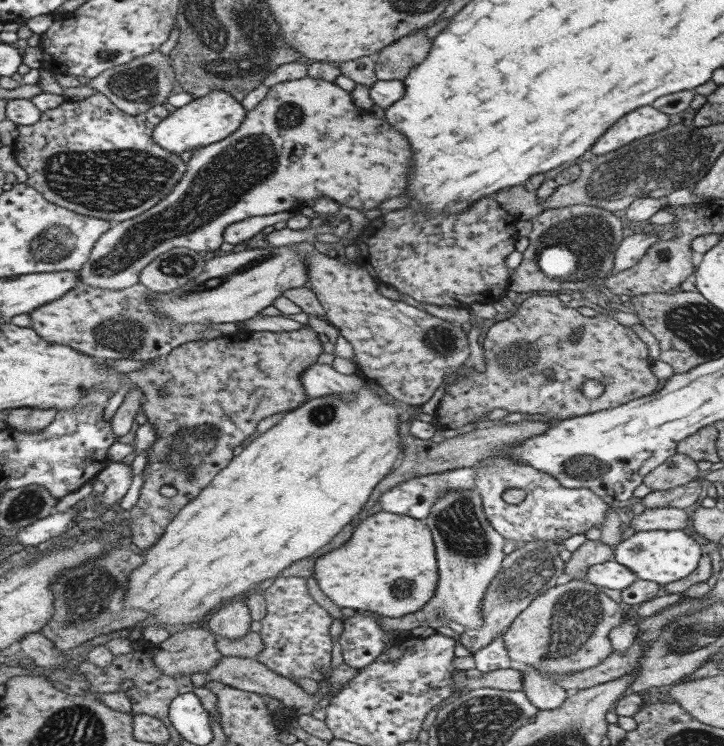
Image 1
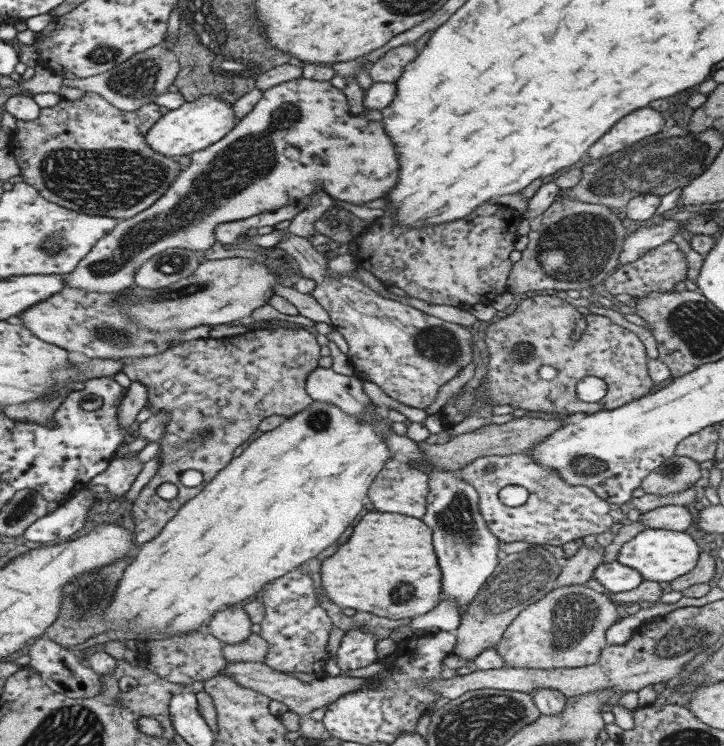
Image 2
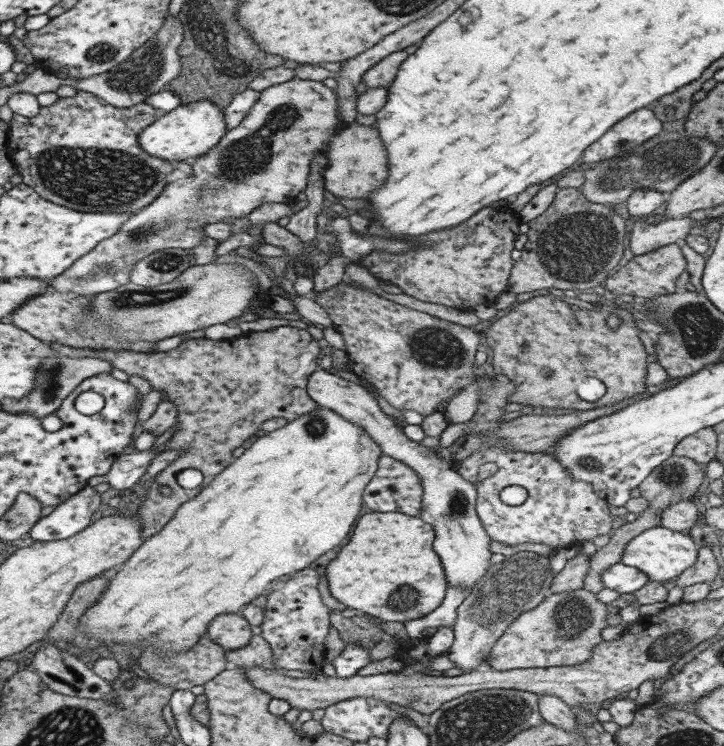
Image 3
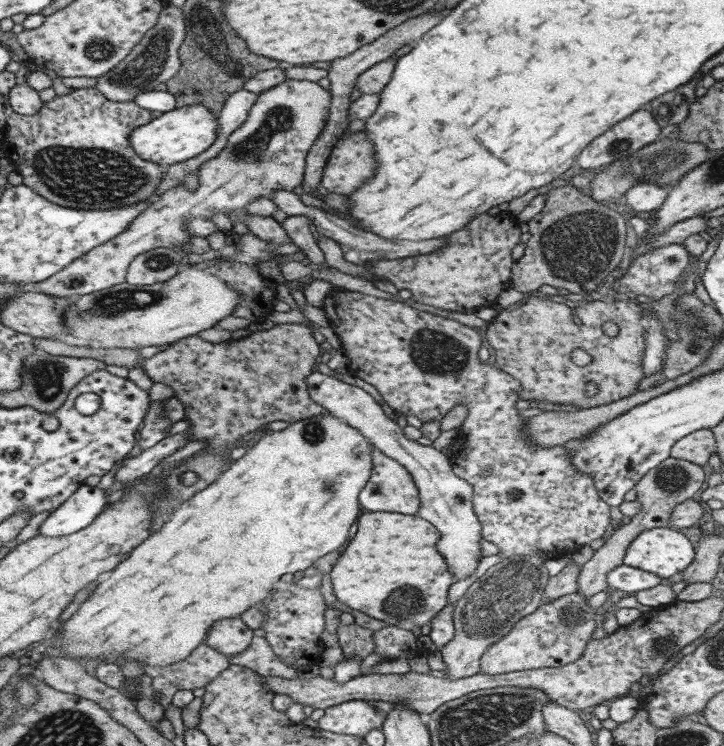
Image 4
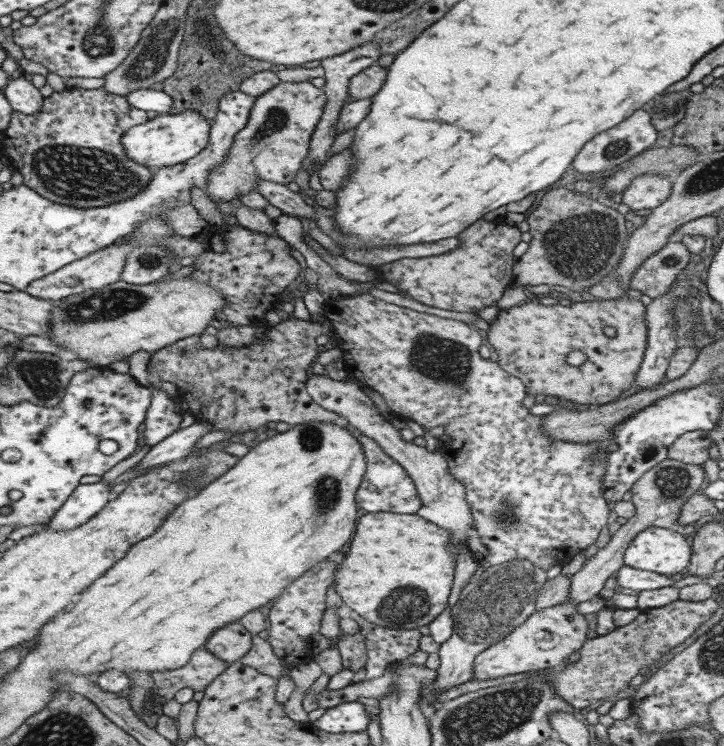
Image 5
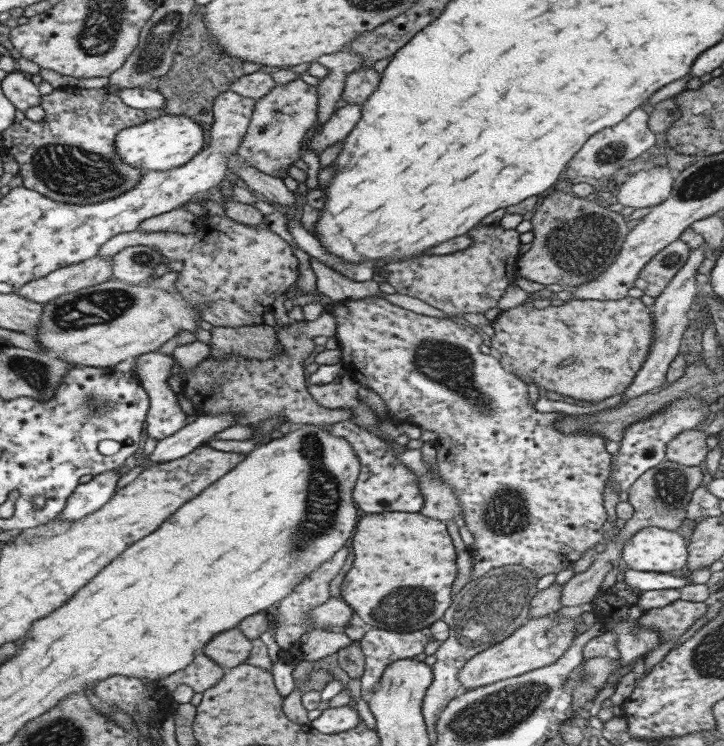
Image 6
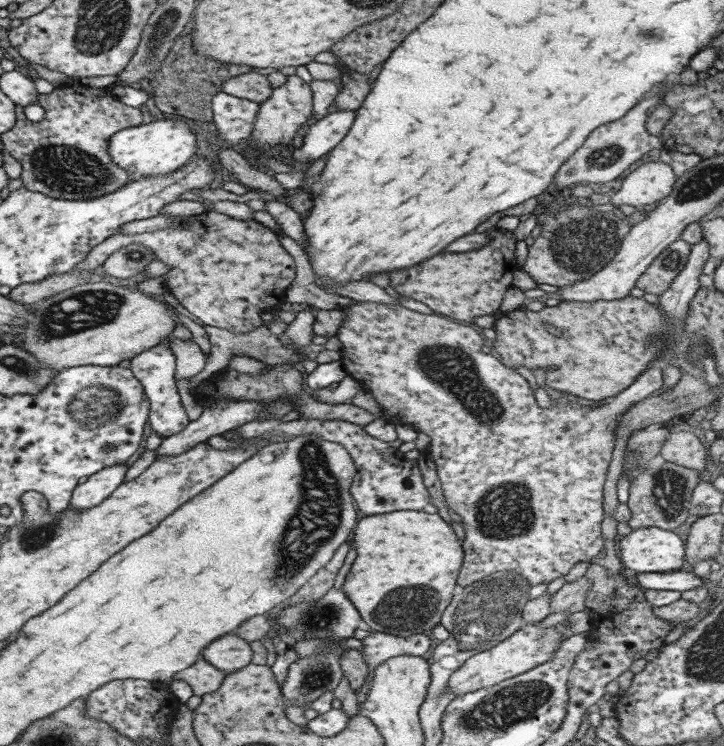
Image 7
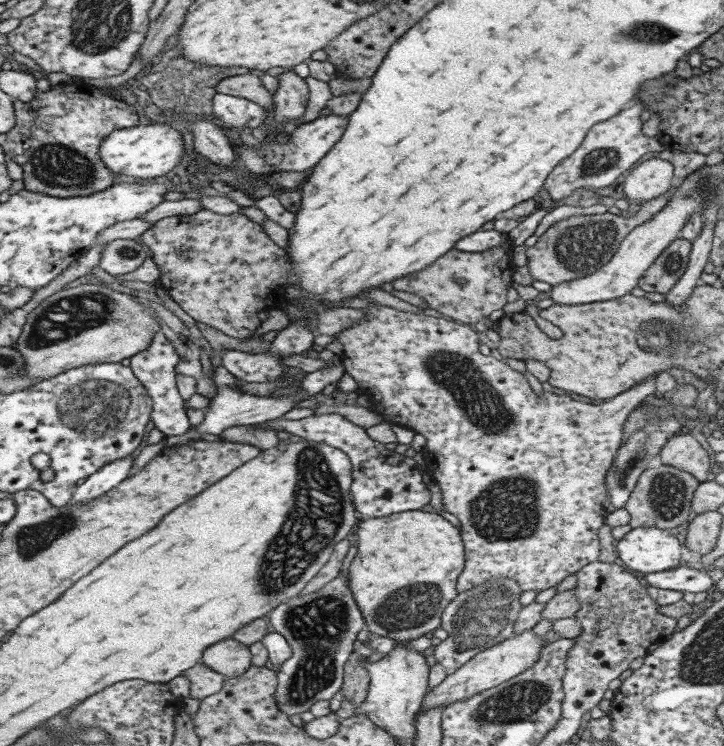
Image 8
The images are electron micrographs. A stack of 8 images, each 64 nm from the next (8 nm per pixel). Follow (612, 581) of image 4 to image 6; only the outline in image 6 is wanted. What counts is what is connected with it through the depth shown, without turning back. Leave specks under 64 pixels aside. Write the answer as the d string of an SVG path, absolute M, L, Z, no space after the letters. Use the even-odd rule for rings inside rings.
M627 568L623 572L623 582L635 591L680 589L689 584L687 578L672 576L669 573L641 572Z

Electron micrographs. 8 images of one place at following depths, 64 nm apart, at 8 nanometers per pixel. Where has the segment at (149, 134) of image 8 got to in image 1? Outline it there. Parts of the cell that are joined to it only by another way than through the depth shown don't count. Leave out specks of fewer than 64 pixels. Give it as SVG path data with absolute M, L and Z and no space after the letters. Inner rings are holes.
M211 91L176 108L175 111L169 113L167 118L157 122L151 139L161 149L179 155L184 150L193 151L233 134L233 131L237 130L237 126L241 124L241 120L245 118L245 114L247 114L247 109L232 94L227 91Z

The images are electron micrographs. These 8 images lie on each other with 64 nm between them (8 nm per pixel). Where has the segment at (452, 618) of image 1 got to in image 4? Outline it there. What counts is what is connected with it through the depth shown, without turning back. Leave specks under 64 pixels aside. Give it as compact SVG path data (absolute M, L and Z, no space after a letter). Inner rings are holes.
M314 371L306 378L306 391L310 399L322 406L327 413L336 416L349 426L357 429L376 450L392 458L409 471L417 487L419 508L417 516L433 525L439 532L437 552L443 556L449 572L455 581L469 578L481 560L481 525L475 518L471 494L473 489L465 480L457 477L449 464L447 453L432 446L421 446L408 440L402 431L402 423L390 420L375 400L361 388Z

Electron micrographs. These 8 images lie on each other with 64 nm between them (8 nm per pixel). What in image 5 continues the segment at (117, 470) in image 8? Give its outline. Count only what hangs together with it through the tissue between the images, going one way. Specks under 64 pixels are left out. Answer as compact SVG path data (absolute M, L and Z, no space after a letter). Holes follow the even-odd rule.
M102 480L77 485L55 515L43 525L53 532L65 532L81 526L111 499L110 489L111 486Z

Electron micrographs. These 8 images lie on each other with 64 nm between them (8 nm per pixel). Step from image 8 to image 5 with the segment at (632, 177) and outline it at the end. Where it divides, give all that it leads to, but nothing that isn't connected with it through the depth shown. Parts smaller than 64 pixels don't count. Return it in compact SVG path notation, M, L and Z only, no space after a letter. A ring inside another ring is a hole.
M642 175L626 184L622 203L633 211L657 208L670 196L672 180L656 175Z

